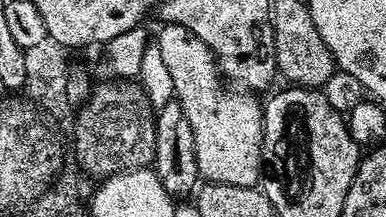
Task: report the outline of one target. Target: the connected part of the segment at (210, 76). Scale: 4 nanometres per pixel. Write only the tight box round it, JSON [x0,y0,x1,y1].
[154,24,264,187]

